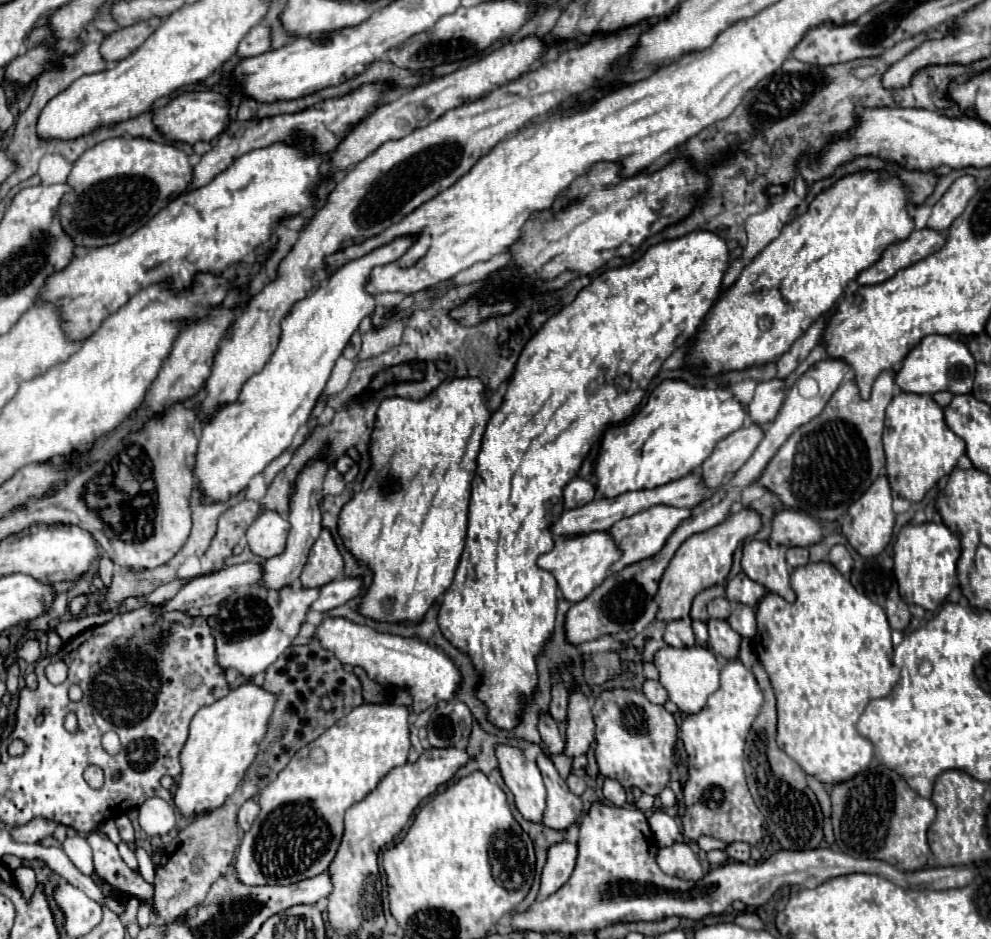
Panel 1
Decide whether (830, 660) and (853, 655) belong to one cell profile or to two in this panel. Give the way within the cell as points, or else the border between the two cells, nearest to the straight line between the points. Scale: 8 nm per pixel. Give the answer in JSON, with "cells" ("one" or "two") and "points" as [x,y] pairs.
{"cells":"one","points":[[842,661]]}

